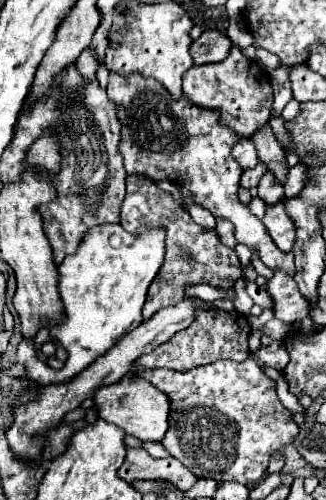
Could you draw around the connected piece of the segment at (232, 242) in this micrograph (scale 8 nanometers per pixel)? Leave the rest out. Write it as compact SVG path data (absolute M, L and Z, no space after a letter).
M218 219L216 221L216 231L218 231L218 235L220 235L220 239L222 239L224 245L228 245L228 247L236 247L238 245L238 241L234 237L234 225L230 221L226 221L226 219L220 221Z

